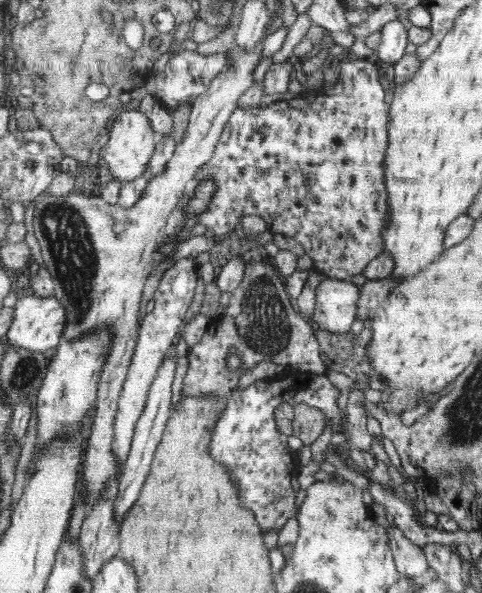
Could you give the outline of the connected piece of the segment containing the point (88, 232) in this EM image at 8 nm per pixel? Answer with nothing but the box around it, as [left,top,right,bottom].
[32,33,266,513]

